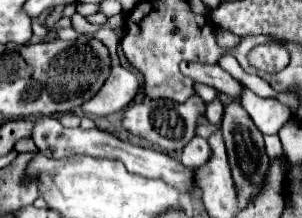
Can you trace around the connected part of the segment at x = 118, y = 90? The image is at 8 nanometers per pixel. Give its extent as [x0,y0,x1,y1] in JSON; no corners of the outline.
[80,65,140,117]

